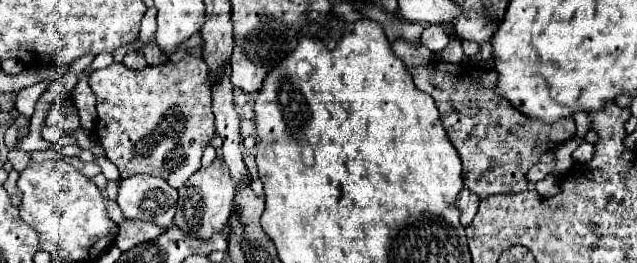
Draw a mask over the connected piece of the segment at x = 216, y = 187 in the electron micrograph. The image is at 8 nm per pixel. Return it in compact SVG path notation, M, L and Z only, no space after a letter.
M215 159L209 169L191 175L189 181L179 189L177 213L173 223L191 237L199 237L205 241L211 239L213 233L219 233L227 227L227 219L233 211L233 195L235 195L233 191L235 189L227 165L221 159Z

